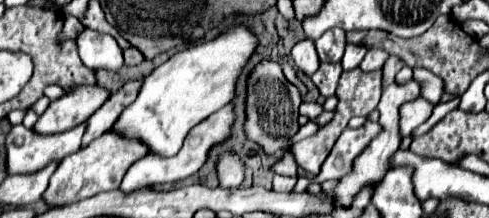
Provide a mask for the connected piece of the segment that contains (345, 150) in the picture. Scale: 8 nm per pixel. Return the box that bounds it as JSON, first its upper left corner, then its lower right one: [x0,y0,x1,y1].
[292,121,379,193]

